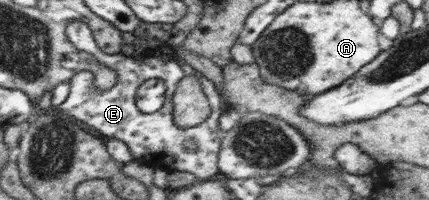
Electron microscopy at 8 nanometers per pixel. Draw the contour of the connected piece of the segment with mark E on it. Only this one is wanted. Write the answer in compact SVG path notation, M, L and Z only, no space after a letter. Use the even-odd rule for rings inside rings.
M72 21L70 26L67 28L68 40L75 45L75 48L80 51L80 53L89 54L95 58L100 66L108 67L112 69L116 74L118 74L118 82L108 90L96 89L95 76L92 74L91 70L83 70L76 74L69 82L70 91L68 97L59 105L59 109L62 112L67 113L71 120L74 122L86 123L102 134L108 139L118 139L118 141L123 141L128 146L131 154L135 161L141 161L153 167L164 167L169 171L185 171L190 173L195 173L195 169L218 169L218 152L220 151L221 141L225 136L225 133L220 129L220 115L224 112L224 105L222 99L220 99L219 91L215 87L214 82L206 78L201 73L195 71L190 65L186 65L185 62L179 61L166 61L160 59L160 57L155 57L152 53L147 59L143 61L136 61L134 58L125 56L124 54L108 54L104 53L104 50L99 48L98 40L94 36L94 33L87 22L84 21ZM194 75L198 80L200 80L200 85L208 98L208 103L212 106L212 111L210 115L196 127L181 128L175 124L173 120L173 97L174 92L176 92L176 86L178 82L184 78L184 76ZM150 78L163 79L165 81L166 93L165 102L163 106L154 113L143 113L136 106L135 98L138 87L141 83L144 83L146 79ZM186 140L194 141L197 145L197 151L192 151L184 147L184 142Z

